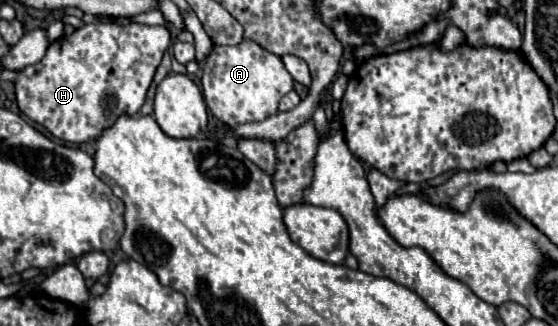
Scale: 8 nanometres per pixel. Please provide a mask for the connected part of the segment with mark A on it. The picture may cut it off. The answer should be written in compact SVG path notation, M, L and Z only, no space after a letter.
M244 39L238 45L214 45L202 69L204 101L214 117L224 121L228 127L264 121L278 113L278 103L288 91L292 91L292 85L294 79L286 71L282 59L250 39Z

